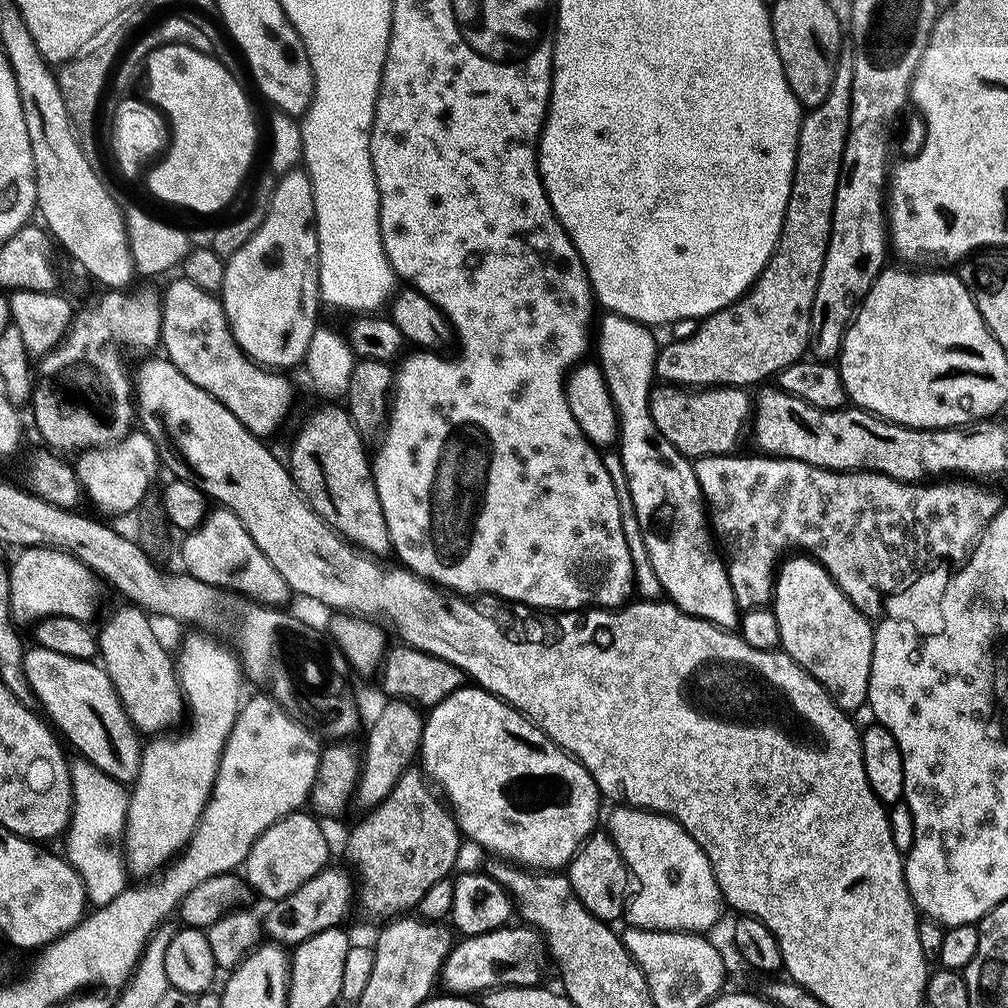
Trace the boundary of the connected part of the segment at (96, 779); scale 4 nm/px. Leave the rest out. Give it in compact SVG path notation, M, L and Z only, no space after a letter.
M80 758L77 761L71 765L73 811L65 839L65 859L82 878L126 876L127 861L119 844L123 841L128 824L131 793L125 785L110 778L87 760Z

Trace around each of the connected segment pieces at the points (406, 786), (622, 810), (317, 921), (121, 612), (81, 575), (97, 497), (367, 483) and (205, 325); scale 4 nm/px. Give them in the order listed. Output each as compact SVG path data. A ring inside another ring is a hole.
M409 770L404 773L403 778L398 782L398 786L394 786L394 790L384 799L383 804L379 808L373 808L367 813L368 817L357 826L352 832L352 837L348 840L348 860L356 867L355 875L362 876L362 906L366 913L372 916L382 916L384 920L390 920L394 917L403 915L406 910L410 910L422 903L424 898L436 887L442 880L446 879L456 868L456 863L460 860L460 840L462 841L462 833L460 825L457 824L455 816L442 803L441 797L434 791L433 785L430 783L427 775L420 770Z
M620 806L617 812L608 820L607 831L618 850L628 871L640 883L640 889L635 889L634 899L626 912L626 920L631 927L654 932L683 932L708 934L726 913L724 895L717 884L716 875L710 866L710 858L690 838L690 834L676 820L668 816L660 816L657 812L641 812L638 808Z
M335 866L329 867L316 875L302 890L290 894L284 900L277 900L262 920L262 928L269 941L281 946L295 946L302 942L310 942L314 934L322 934L331 928L339 928L344 918L352 910L353 877Z
M124 606L120 608L104 624L104 629L99 629L98 639L102 653L102 667L108 673L112 684L116 687L116 693L120 695L120 701L124 704L124 709L128 711L129 718L136 731L141 734L156 732L152 734L164 734L176 724L176 719L180 715L185 715L186 701L184 691L180 689L180 678L178 675L178 664L170 653L164 649L162 641L156 637L156 632L152 629L153 621L143 608L135 606Z
M51 546L21 551L16 565L11 565L11 608L28 608L36 623L50 617L65 616L92 622L96 616L97 577L83 564L63 550Z
M143 430L133 431L119 444L108 448L93 448L79 457L78 479L84 495L104 512L120 516L132 512L148 496L156 475L160 472L161 449Z
M343 407L324 408L309 418L308 425L301 430L300 437L292 448L290 471L308 504L345 540L377 558L384 558L384 555L392 552L390 526L386 526L382 498L378 498L378 486L374 464L370 459L370 448L358 434L358 426L354 424L352 415L347 410Z
M179 278L168 288L164 296L164 348L167 359L194 386L209 392L218 402L222 402L242 421L255 436L269 438L280 428L280 423L288 416L292 408L292 384L287 375L276 370L261 368L250 360L238 346L231 328L228 326L228 315L224 313L224 305L213 293L194 286L186 278Z

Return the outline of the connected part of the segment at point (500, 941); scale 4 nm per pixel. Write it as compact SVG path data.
M505 926L484 936L461 939L446 958L442 973L445 993L461 998L491 992L493 988L534 988L544 976L544 963L549 963L550 951L541 933L531 926Z

